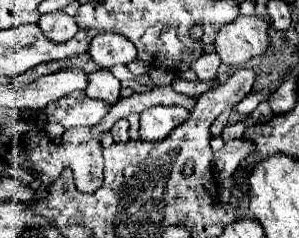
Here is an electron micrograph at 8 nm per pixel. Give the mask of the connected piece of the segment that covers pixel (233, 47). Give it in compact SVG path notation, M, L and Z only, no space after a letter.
M237 16L215 38L215 52L229 66L243 66L269 46L269 26L257 16Z

